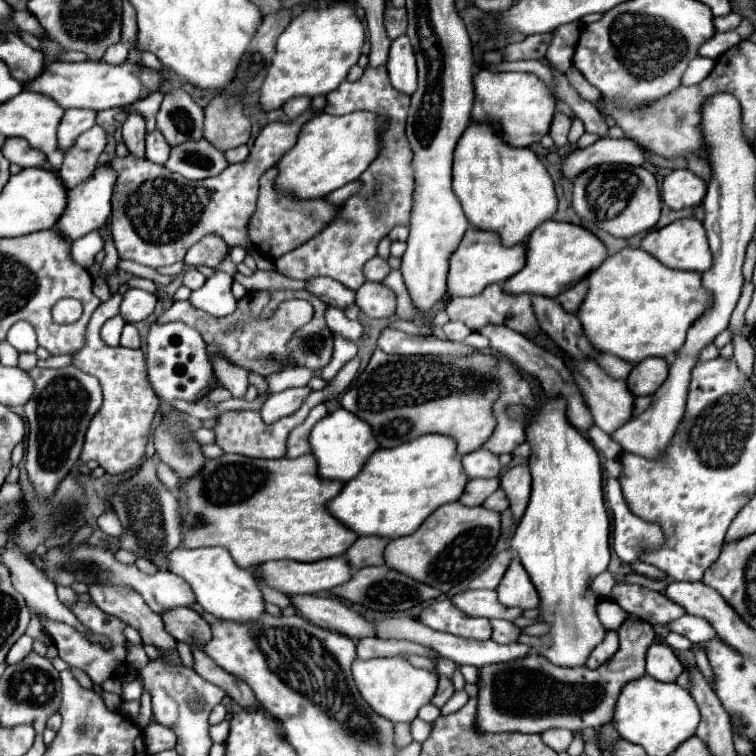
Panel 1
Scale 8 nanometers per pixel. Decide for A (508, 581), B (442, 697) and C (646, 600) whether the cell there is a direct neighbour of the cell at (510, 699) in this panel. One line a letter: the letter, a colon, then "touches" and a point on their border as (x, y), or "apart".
A: apart
B: apart
C: touches (640, 620)

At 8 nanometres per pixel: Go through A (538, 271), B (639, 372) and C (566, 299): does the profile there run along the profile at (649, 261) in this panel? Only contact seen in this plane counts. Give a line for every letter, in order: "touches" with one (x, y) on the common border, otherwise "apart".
A: touches (597, 266)
B: touches (646, 358)
C: touches (584, 295)

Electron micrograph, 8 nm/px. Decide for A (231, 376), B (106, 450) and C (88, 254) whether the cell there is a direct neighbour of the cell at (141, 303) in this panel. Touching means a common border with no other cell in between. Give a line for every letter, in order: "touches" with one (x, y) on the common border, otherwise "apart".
A: apart
B: touches (119, 305)
C: apart

